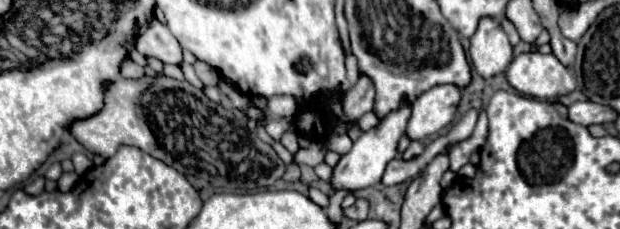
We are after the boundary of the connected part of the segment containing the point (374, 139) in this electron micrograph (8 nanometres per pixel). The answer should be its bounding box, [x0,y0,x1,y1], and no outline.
[331,100,411,192]

